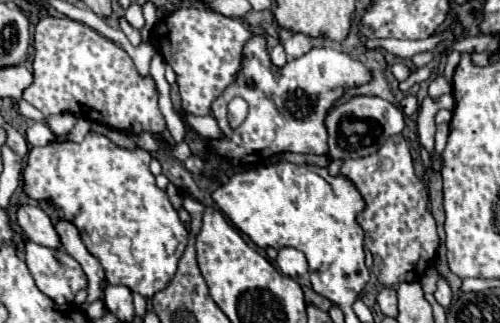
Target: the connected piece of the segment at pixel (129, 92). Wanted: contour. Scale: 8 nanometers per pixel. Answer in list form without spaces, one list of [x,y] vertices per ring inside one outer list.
[[[55,16],[41,18],[33,38],[35,82],[25,90],[25,100],[45,116],[71,112],[129,134],[139,134],[141,130],[159,134],[165,130],[165,118],[157,106],[155,82],[137,74],[133,60],[121,46],[85,24]]]

